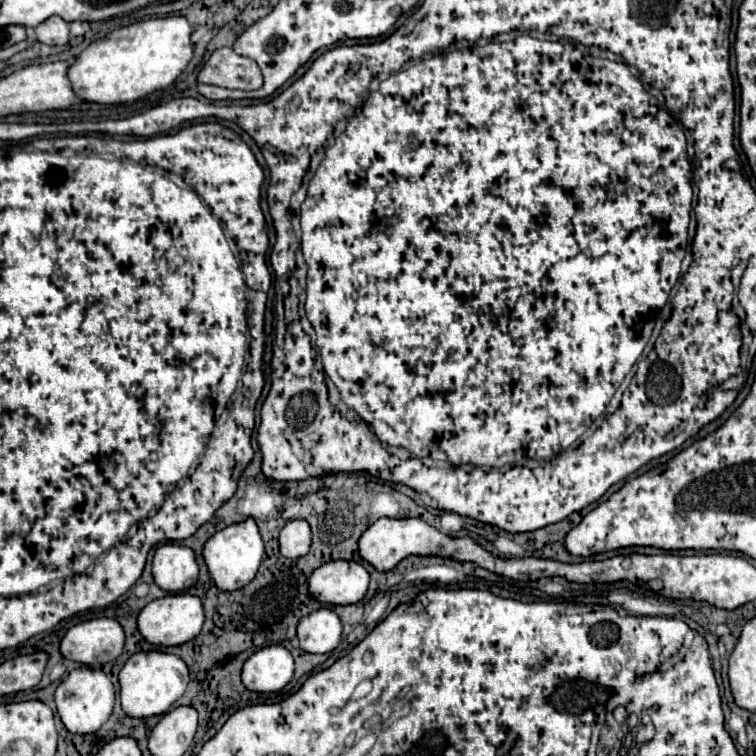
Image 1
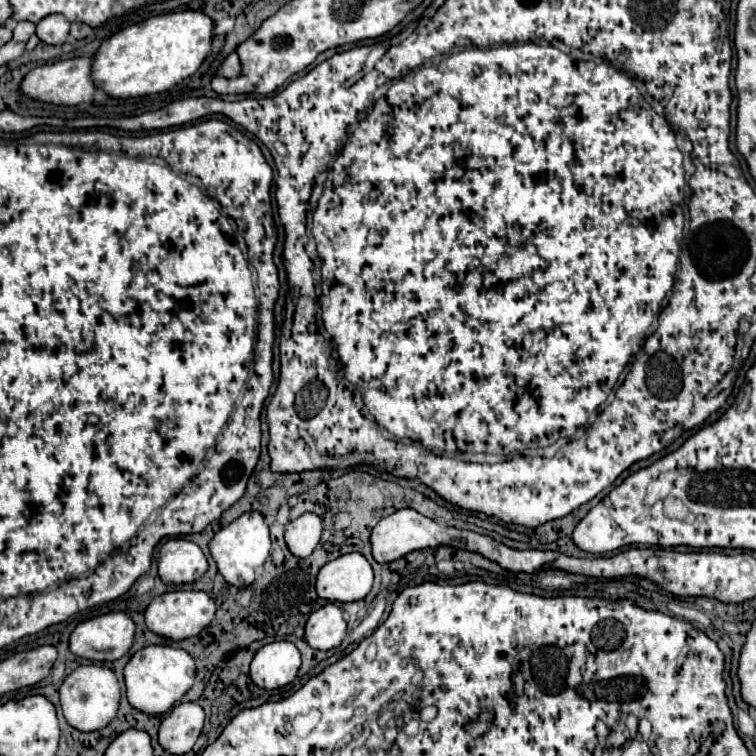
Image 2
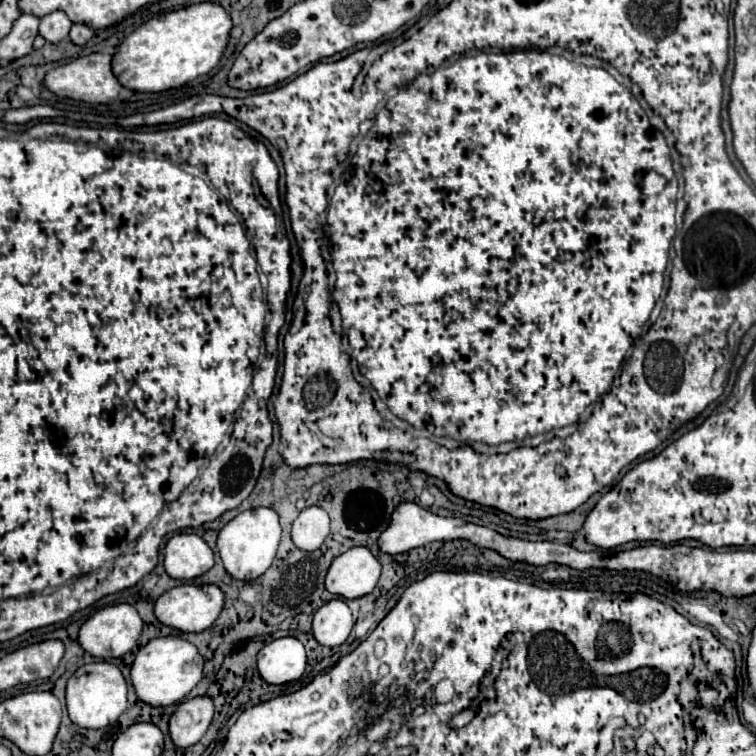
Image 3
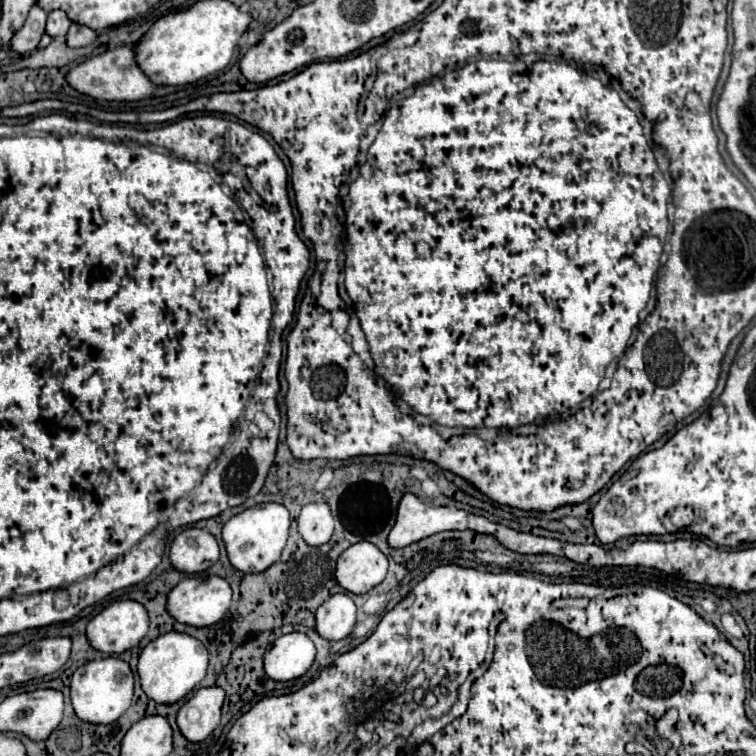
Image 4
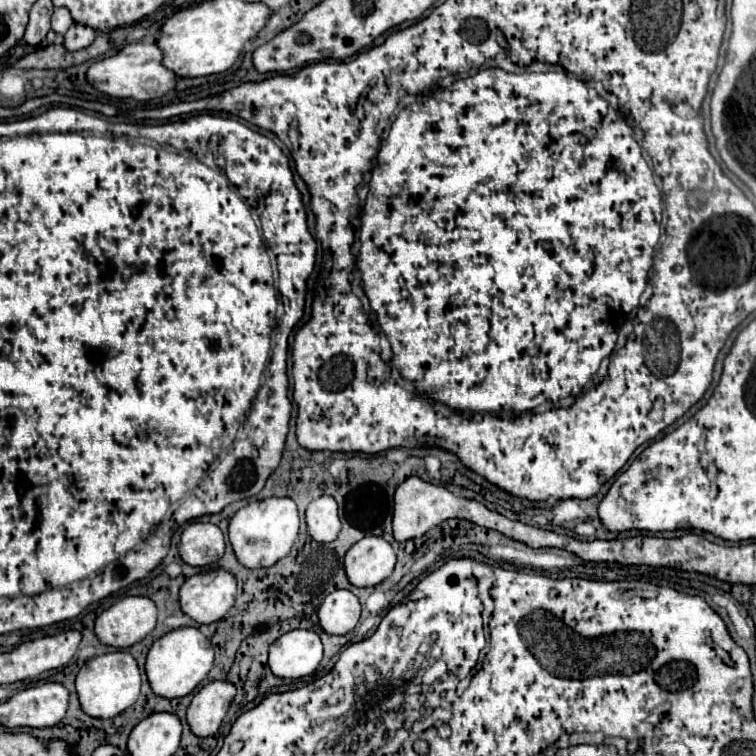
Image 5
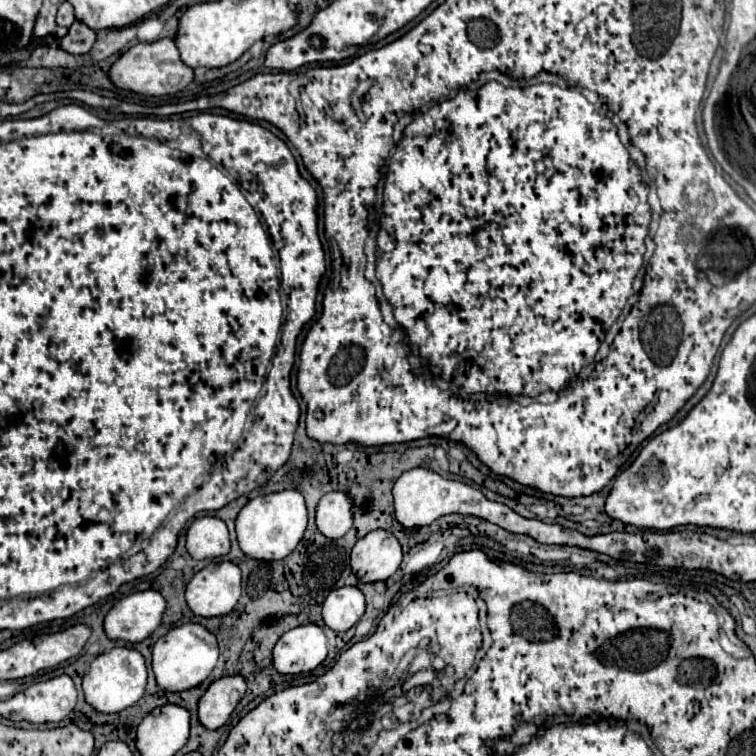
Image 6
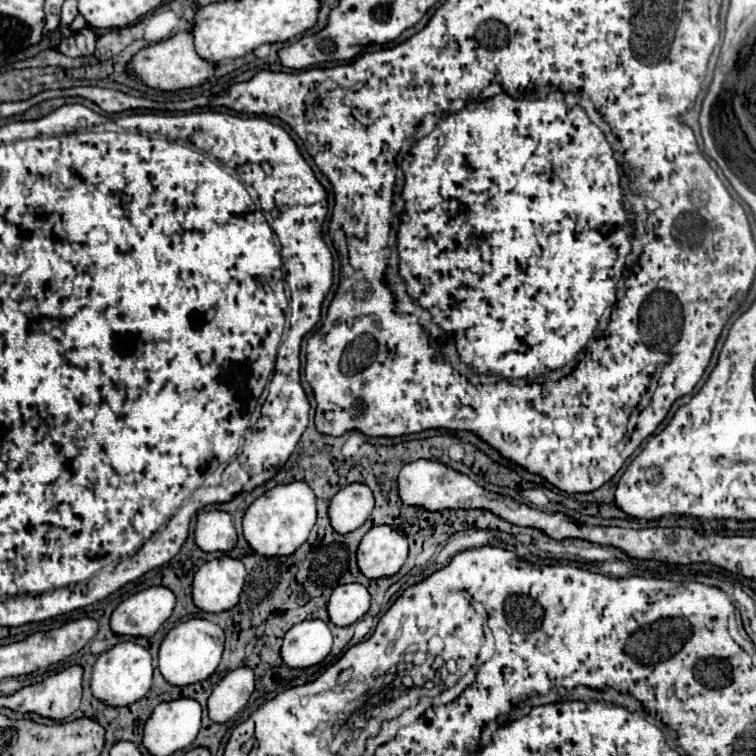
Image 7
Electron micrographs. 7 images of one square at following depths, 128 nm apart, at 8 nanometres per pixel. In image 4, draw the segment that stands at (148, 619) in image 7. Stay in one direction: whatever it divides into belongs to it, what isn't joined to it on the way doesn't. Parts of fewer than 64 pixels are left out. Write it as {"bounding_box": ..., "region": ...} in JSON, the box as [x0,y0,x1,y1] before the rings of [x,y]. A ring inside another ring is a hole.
{"bounding_box":[88,600,148,654],"region":[[[120,600],[96,614],[88,624],[90,644],[106,654],[122,654],[148,634],[148,612],[136,600]]]}

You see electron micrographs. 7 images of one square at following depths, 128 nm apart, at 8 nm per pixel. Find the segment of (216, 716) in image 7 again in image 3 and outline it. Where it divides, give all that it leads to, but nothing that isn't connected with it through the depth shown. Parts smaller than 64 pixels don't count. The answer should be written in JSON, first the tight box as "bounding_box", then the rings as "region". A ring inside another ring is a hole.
{"bounding_box":[170,696,214,746],"region":[[[196,696],[178,704],[170,718],[170,734],[176,746],[194,746],[208,730],[214,716],[214,702],[210,696]]]}

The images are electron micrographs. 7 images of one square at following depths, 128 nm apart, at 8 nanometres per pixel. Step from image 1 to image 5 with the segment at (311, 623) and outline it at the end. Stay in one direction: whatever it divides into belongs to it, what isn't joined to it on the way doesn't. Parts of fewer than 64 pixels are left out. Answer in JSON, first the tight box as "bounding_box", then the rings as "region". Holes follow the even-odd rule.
{"bounding_box":[318,590,360,634],"region":[[[350,590],[328,594],[318,610],[320,626],[328,634],[348,634],[360,618],[360,602]]]}

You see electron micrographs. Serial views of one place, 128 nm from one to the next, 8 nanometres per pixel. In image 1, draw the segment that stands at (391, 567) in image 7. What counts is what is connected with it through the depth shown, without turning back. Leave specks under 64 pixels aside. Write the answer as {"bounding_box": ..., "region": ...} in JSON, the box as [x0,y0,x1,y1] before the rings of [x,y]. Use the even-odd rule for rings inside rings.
{"bounding_box":[308,560,370,604],"region":[[[332,560],[310,576],[308,590],[322,604],[356,604],[368,590],[370,574],[354,560]]]}

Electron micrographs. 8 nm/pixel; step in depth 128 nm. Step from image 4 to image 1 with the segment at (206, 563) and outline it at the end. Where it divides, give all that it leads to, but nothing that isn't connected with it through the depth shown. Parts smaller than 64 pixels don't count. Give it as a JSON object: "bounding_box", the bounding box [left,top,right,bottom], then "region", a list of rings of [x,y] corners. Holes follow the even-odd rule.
{"bounding_box":[152,544,200,592],"region":[[[162,544],[152,558],[156,584],[166,592],[182,592],[196,584],[200,566],[192,548],[182,544]]]}

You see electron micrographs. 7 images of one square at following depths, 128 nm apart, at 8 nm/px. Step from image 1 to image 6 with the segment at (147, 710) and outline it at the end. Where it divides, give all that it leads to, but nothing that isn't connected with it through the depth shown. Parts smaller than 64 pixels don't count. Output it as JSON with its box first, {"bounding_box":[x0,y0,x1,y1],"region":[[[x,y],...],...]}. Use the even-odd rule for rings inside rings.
{"bounding_box":[152,622,218,692],"region":[[[188,622],[168,630],[168,634],[164,634],[154,644],[152,650],[152,670],[156,674],[156,682],[162,690],[170,692],[182,692],[202,684],[208,678],[208,674],[214,670],[216,660],[218,660],[216,636],[196,622]]]}

